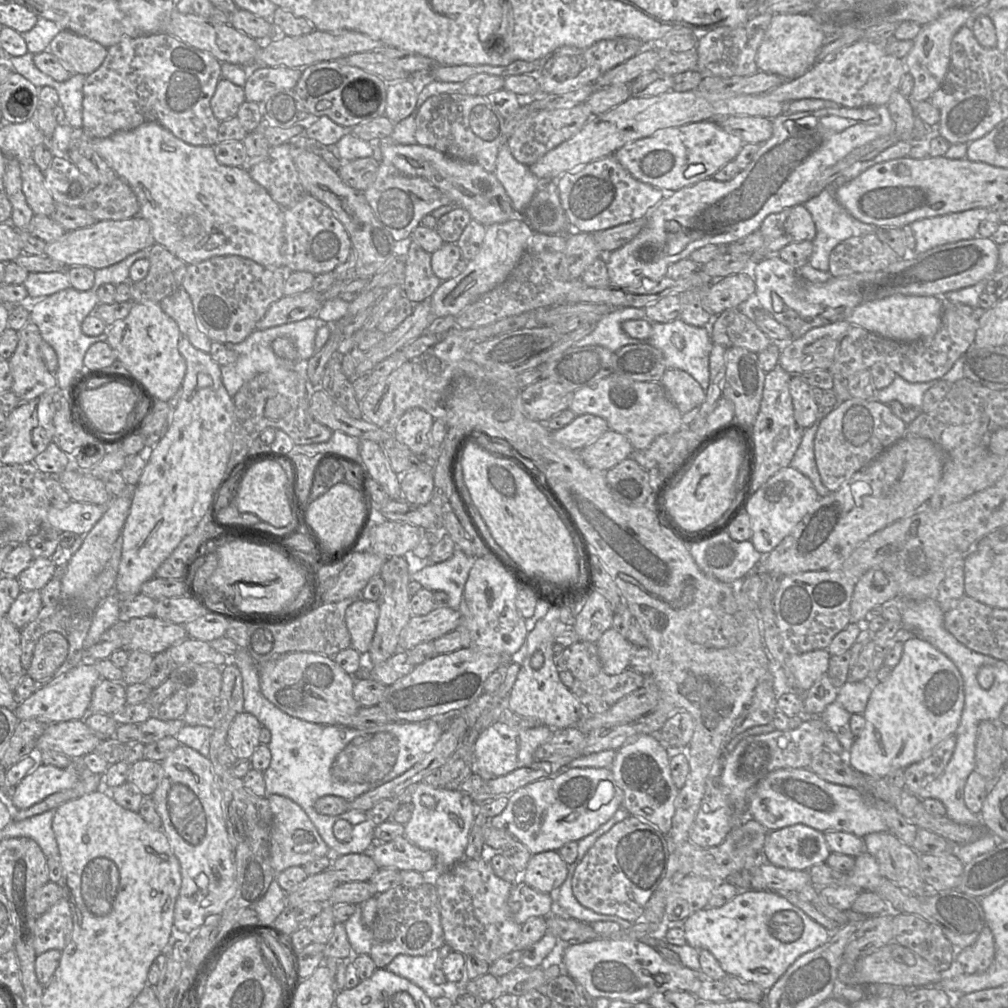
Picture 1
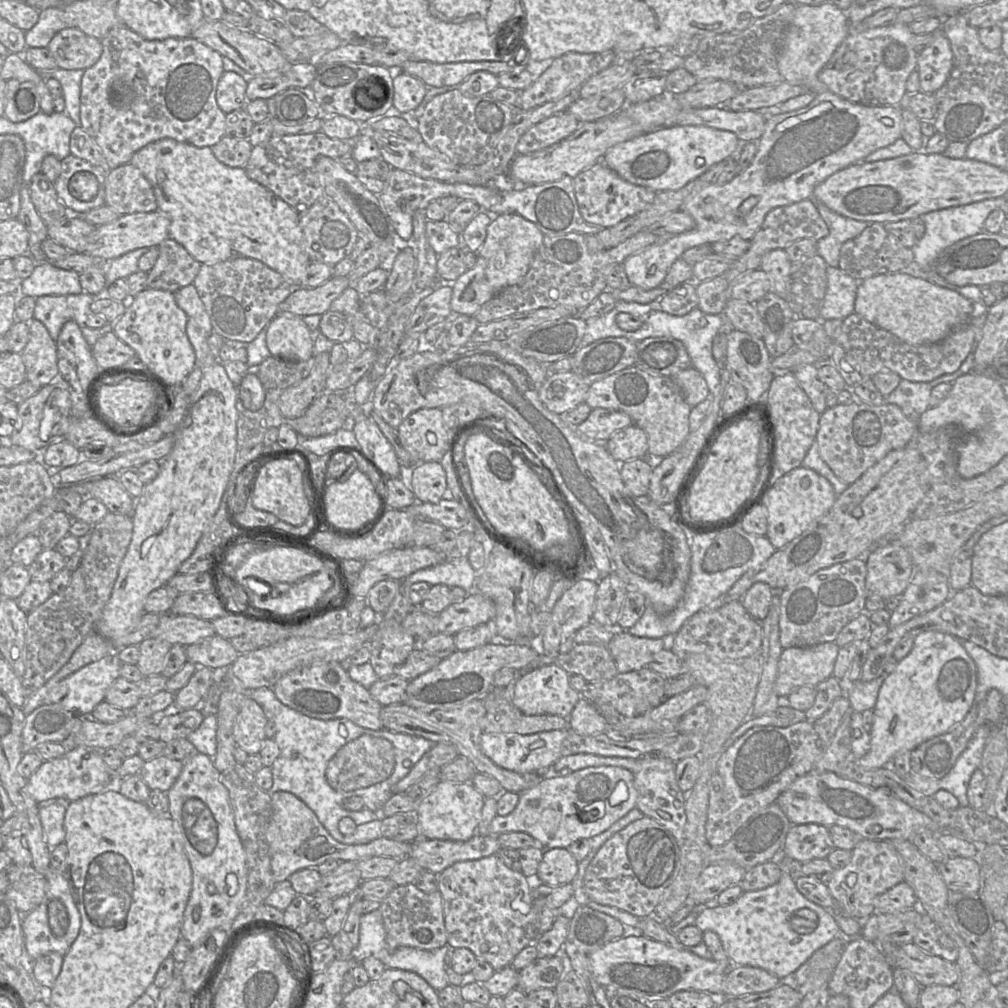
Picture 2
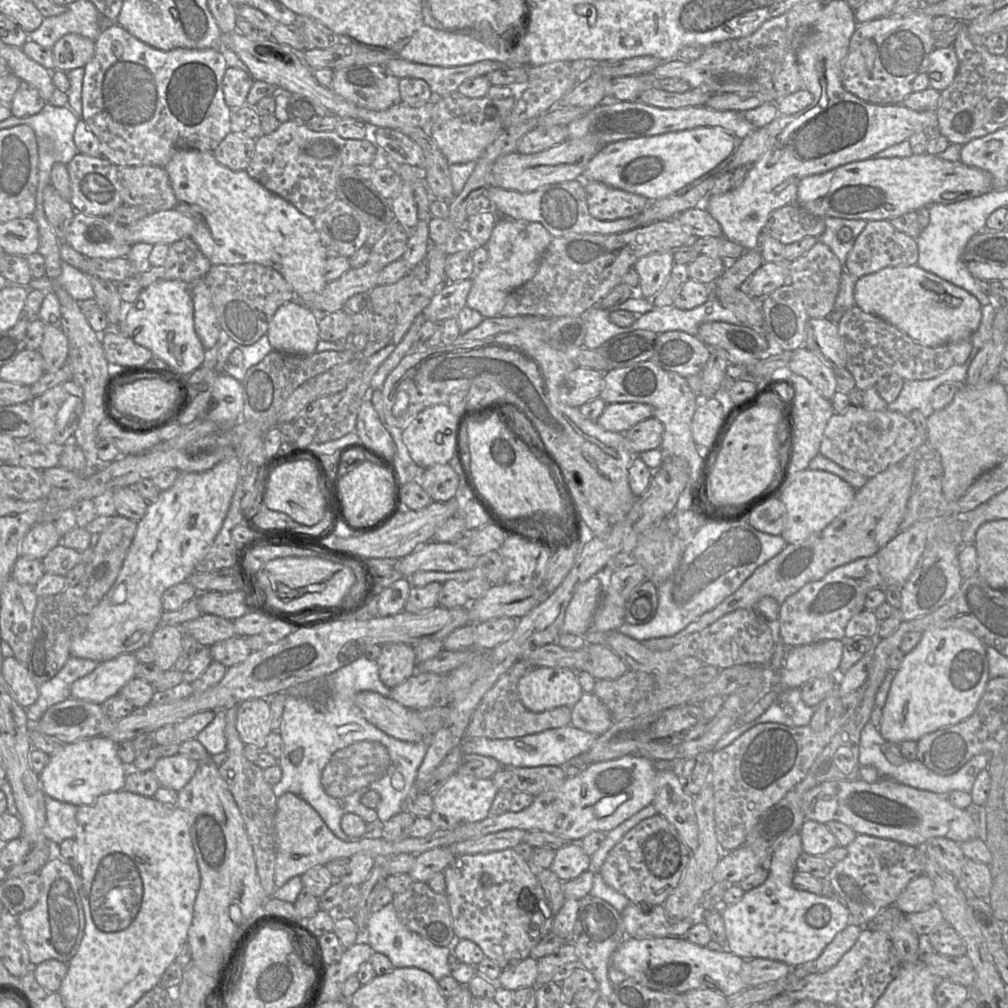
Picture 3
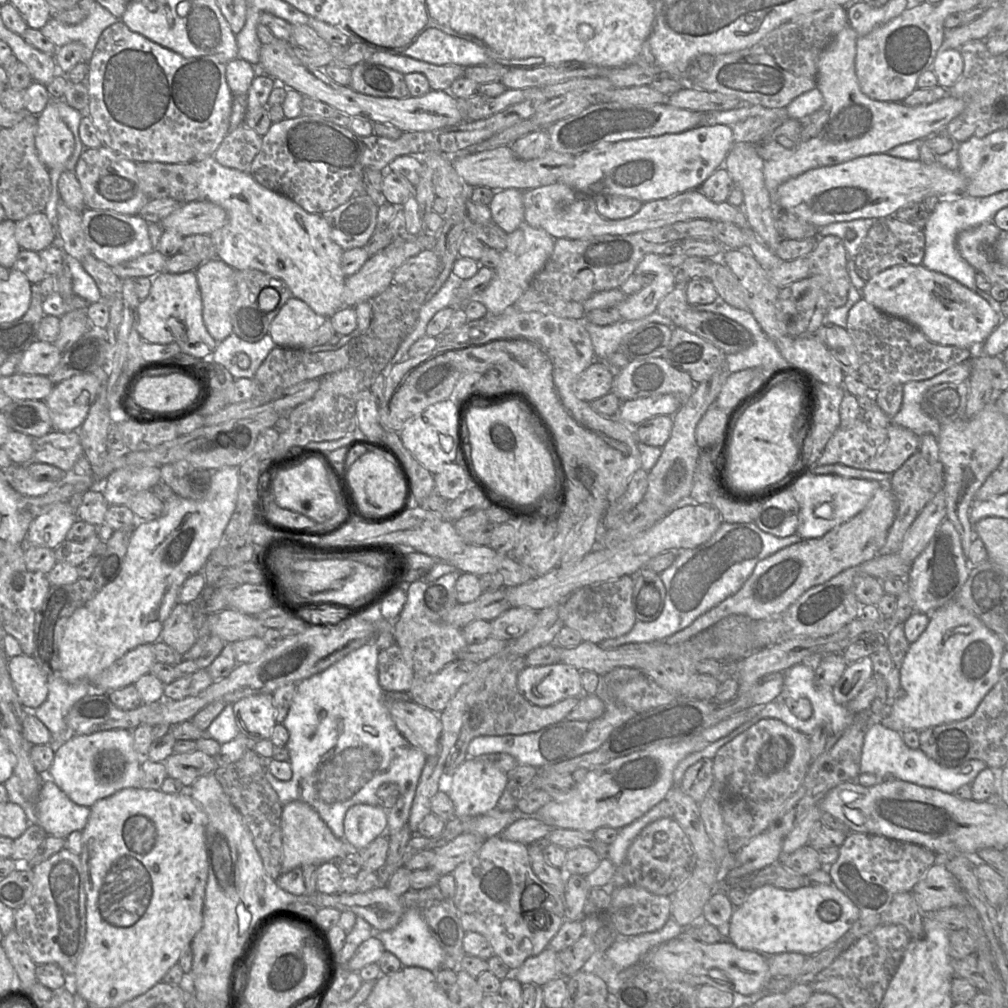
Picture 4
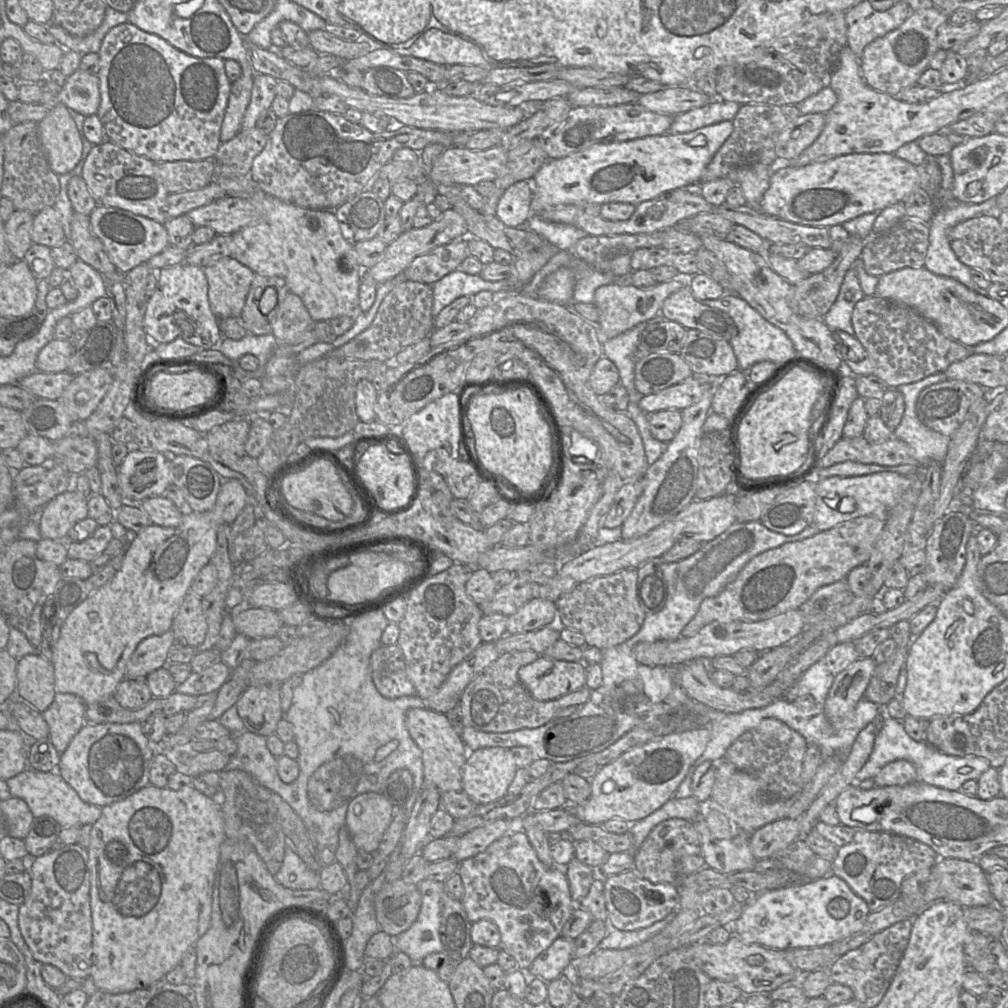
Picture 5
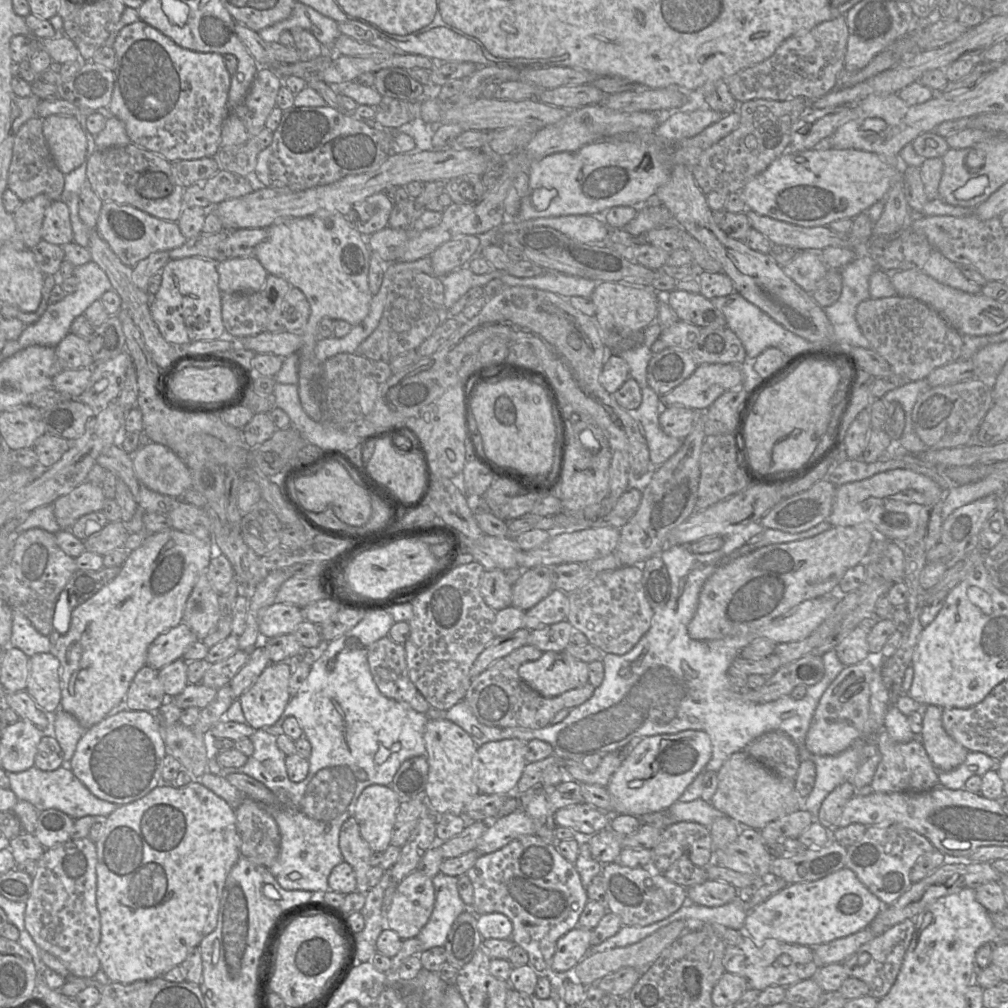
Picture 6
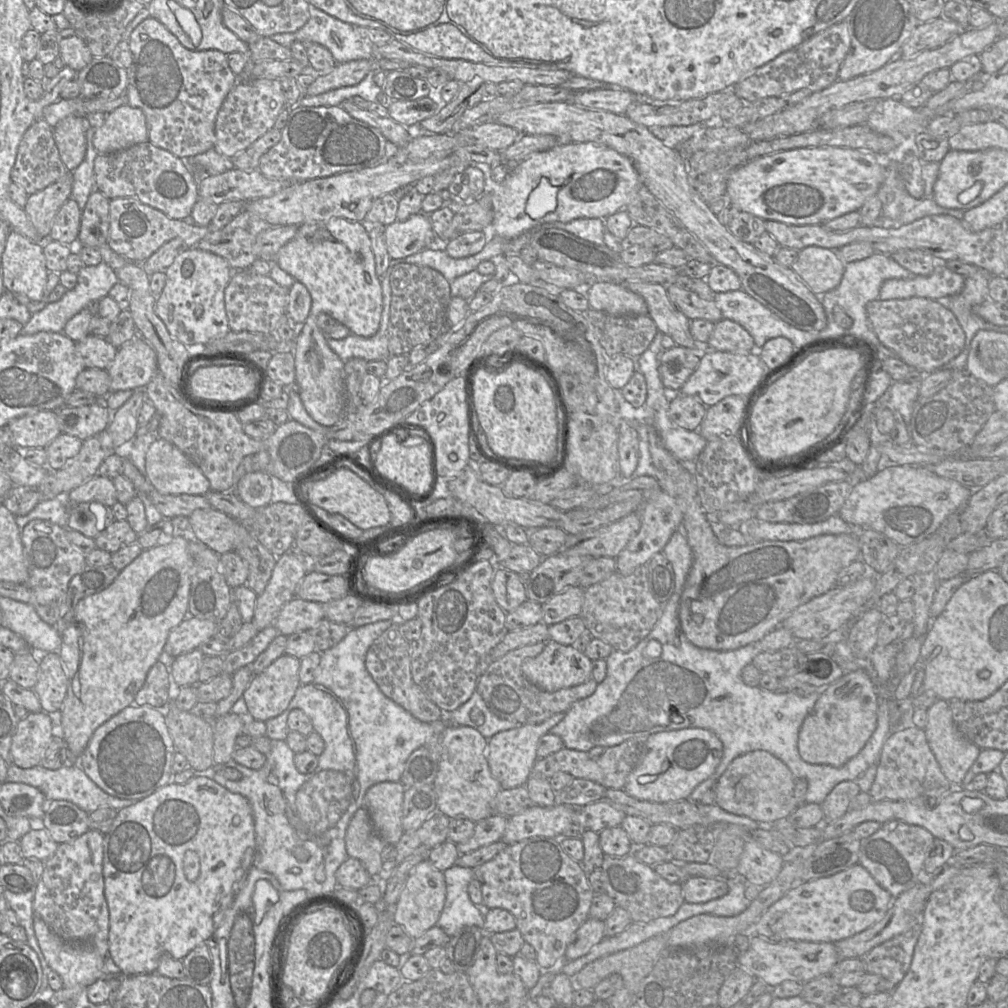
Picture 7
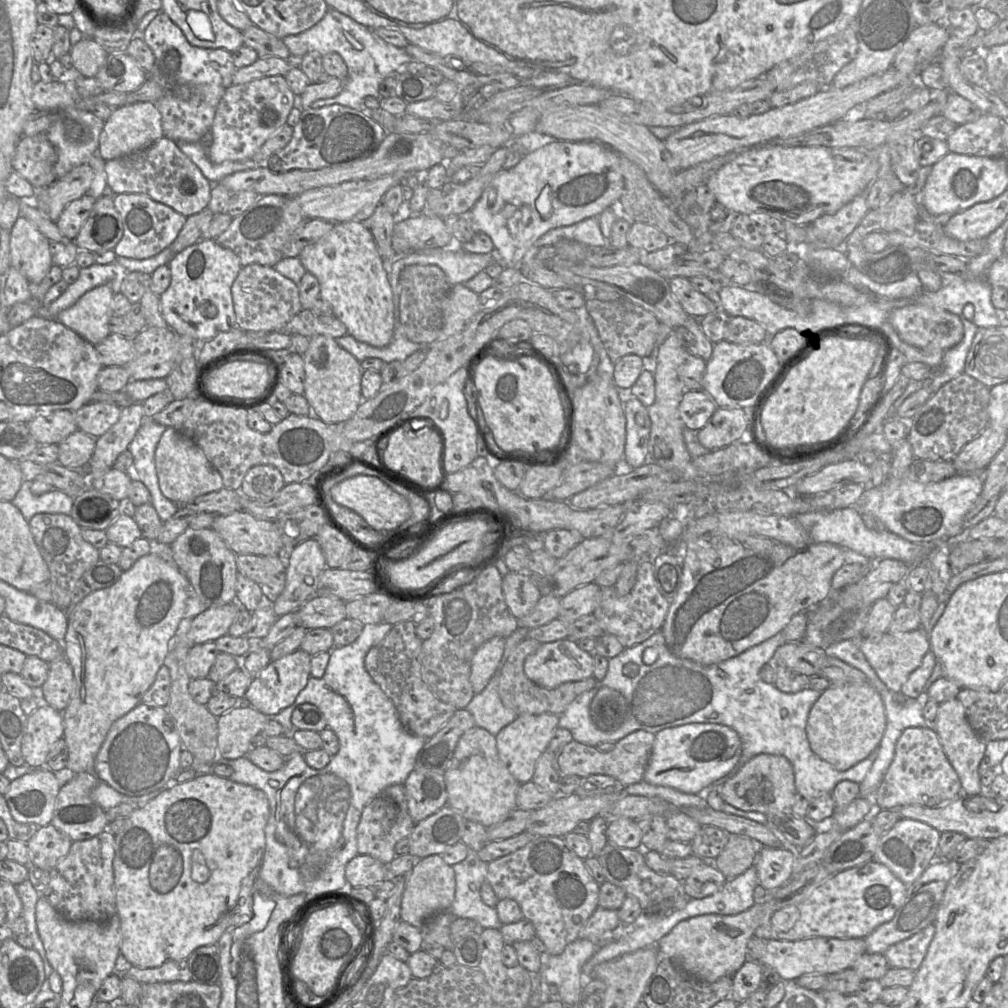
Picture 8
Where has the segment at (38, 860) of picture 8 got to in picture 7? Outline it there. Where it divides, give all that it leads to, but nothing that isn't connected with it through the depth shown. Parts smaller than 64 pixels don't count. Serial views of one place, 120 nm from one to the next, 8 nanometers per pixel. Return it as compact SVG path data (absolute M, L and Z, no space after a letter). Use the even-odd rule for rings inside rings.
M30 819L31 830L18 840L25 859L45 861L57 850L56 843L44 826L43 819Z

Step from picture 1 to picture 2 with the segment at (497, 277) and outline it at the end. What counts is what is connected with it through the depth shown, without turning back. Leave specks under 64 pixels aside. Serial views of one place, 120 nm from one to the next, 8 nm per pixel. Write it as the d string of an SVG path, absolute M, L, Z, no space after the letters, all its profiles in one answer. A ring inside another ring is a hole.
M517 213L500 214L489 224L486 239L477 253L477 261L453 283L451 309L453 313L473 316L481 306L504 288L517 284L528 272L534 255L543 244L544 234L531 221Z

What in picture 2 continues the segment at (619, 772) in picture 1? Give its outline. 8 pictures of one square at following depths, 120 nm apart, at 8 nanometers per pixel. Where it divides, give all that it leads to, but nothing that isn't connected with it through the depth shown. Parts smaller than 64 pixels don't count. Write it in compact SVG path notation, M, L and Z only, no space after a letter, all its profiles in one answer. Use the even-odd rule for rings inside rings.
M644 756L637 759L633 771L634 787L638 796L636 808L643 815L656 820L664 826L676 839L679 848L683 844L684 827L686 824L685 796L678 786L675 775L675 763L655 756Z

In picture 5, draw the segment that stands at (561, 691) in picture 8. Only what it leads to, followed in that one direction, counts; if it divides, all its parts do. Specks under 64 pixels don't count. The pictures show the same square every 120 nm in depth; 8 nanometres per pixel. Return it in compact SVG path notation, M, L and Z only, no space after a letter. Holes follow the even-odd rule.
M529 650L508 652L500 655L496 661L472 680L462 693L457 707L457 720L459 720L462 725L478 731L504 733L524 728L538 728L553 720L559 710L568 706L584 705L589 700L592 692L587 686L554 700L540 701L531 696L528 690L520 682L518 671L522 666L536 661L540 656L540 654Z

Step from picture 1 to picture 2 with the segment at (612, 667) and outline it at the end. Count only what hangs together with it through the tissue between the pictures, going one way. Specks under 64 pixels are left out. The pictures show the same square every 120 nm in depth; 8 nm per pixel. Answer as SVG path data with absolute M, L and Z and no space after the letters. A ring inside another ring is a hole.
M627 630L617 633L608 643L618 673L646 667L654 655L665 649L669 640L645 638L631 635Z

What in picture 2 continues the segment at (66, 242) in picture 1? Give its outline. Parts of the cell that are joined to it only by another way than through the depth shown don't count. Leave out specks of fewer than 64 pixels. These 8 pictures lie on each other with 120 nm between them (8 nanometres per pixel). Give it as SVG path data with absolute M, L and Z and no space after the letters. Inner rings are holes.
M160 210L121 215L115 221L95 228L87 237L86 252L84 254L110 260L139 248L158 247L162 241L169 238L170 223L170 216Z

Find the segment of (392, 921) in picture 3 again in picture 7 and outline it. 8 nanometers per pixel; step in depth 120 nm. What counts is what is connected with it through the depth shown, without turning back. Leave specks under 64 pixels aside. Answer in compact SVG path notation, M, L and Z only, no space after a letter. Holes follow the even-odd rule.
M453 865L443 872L446 883L446 899L437 926L449 937L462 928L476 926L484 928L485 917L470 900L468 885L475 879L474 869Z

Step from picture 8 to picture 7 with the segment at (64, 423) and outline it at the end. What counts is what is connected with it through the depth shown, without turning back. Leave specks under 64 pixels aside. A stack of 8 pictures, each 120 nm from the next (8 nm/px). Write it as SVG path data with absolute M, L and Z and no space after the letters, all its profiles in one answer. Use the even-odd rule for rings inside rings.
M50 410L14 418L6 427L11 434L14 447L20 450L45 448L62 433L56 413Z

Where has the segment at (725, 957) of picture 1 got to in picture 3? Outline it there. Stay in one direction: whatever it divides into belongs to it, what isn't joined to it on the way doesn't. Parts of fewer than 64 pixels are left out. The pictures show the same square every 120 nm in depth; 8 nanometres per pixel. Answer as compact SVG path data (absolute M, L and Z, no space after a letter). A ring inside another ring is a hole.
M795 832L775 849L768 861L769 871L765 882L744 893L742 899L733 905L720 908L726 930L728 951L744 960L764 958L786 963L792 968L816 960L834 937L851 922L851 913L844 903L794 888L792 880L796 871L796 861L803 852L799 832Z

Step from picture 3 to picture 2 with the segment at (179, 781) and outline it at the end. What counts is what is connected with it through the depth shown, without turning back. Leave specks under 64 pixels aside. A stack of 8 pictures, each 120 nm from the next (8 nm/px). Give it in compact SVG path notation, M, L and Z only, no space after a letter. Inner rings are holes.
M159 756L145 761L140 775L150 790L167 792L178 779L183 768L183 762Z

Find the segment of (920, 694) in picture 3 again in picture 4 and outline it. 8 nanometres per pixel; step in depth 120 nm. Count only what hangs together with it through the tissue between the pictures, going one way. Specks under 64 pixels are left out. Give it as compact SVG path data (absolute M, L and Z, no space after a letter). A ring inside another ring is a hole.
M950 600L943 606L930 613L930 622L925 631L920 635L917 641L910 644L908 652L906 653L900 666L900 689L894 699L891 699L892 715L881 722L890 729L903 733L906 730L922 731L924 729L934 727L937 725L960 721L971 716L977 709L978 705L985 697L985 695L998 682L1002 673L1000 661L1005 651L1002 640L990 630L978 617L976 617L969 610L957 604L954 600Z

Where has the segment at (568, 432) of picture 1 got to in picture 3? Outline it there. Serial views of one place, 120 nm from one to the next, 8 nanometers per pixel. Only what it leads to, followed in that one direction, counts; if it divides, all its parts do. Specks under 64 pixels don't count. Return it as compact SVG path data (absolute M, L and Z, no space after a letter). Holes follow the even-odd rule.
M612 403L607 404L596 423L607 431L623 433L653 417L653 412L653 407L645 403Z

